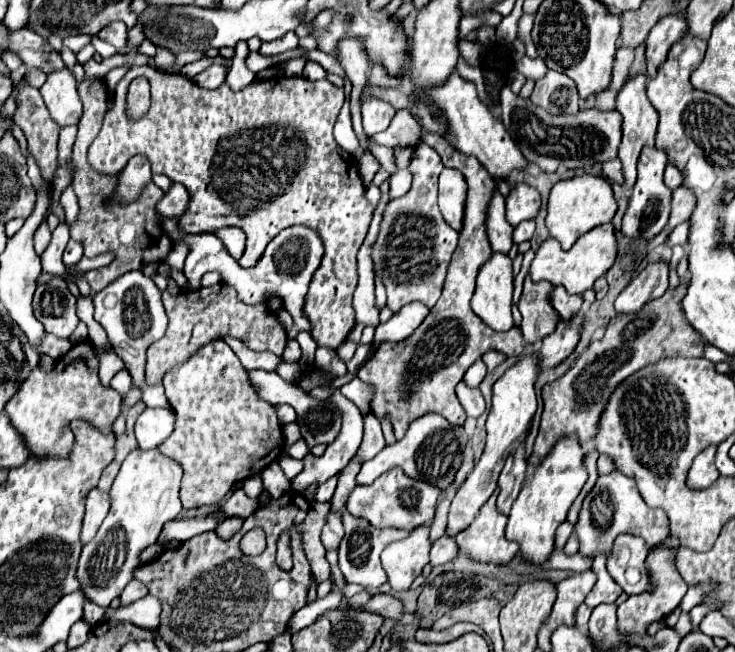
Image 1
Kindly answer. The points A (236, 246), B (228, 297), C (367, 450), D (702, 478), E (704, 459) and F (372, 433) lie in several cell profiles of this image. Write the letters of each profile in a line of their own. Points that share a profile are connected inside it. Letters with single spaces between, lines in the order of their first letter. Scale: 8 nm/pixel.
A
B
C F
D E

